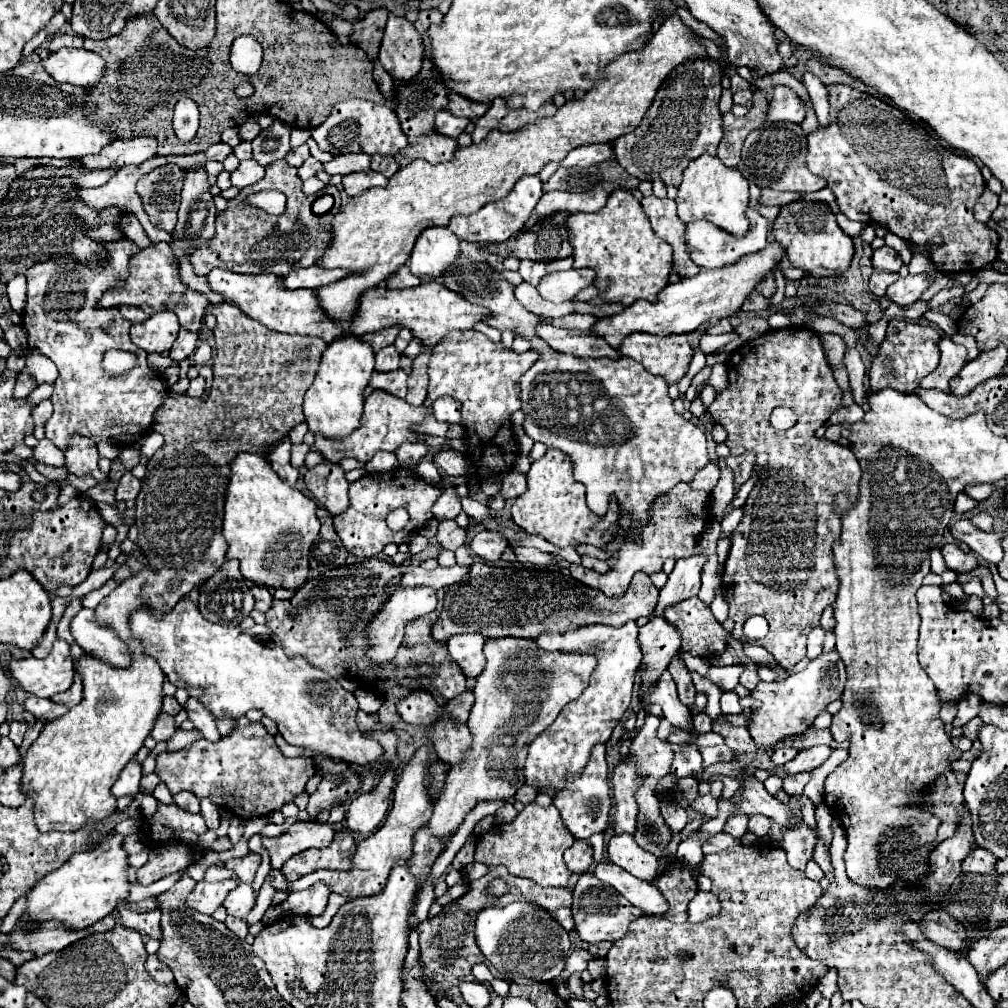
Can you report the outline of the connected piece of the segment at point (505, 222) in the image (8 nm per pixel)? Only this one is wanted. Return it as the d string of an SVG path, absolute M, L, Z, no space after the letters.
M537 175L535 177L523 177L523 179L519 179L519 183L515 183L515 189L507 197L493 201L493 203L487 203L485 207L481 207L479 211L471 213L471 215L455 215L455 217L451 217L447 227L463 241L479 241L479 243L505 241L525 227L533 209L539 203L541 195L543 195L541 179Z

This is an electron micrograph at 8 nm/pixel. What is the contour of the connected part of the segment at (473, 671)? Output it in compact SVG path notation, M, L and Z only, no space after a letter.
M481 633L451 635L447 639L449 655L453 657L455 663L459 663L463 667L463 673L467 677L477 677L485 667L483 643L485 643L485 637Z

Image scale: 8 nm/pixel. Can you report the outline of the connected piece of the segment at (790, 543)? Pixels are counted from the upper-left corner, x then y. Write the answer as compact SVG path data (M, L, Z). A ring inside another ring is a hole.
M803 327L767 331L763 337L741 345L727 361L727 371L729 387L723 393L717 393L707 411L727 429L725 445L731 449L731 455L749 449L757 453L755 471L759 473L759 481L743 507L745 515L731 533L731 551L725 561L723 597L729 603L729 617L735 621L731 635L737 641L749 641L743 635L743 623L751 615L763 615L769 621L769 633L765 639L753 643L765 647L775 655L782 668L790 670L806 656L807 635L819 625L823 609L835 603L839 577L833 563L833 545L841 537L841 517L835 513L835 499L843 493L849 497L851 505L857 503L861 467L849 447L815 437L815 429L825 425L831 413L843 405L841 389L833 379L831 365L827 363L817 333ZM779 405L785 405L799 415L797 423L787 431L777 431L769 423L771 411Z

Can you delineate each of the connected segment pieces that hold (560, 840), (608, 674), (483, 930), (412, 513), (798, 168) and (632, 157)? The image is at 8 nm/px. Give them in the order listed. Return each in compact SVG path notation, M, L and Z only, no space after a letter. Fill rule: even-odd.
M531 803L511 823L507 823L507 829L491 829L479 837L475 861L485 865L501 863L511 875L527 877L541 887L567 887L571 873L563 863L563 851L571 847L573 841L575 837L567 831L555 805L543 809L537 803Z
M635 621L625 623L623 627L609 625L587 625L569 629L565 633L541 633L533 639L543 651L561 651L561 653L591 653L597 659L597 667L591 675L589 687L583 695L563 707L555 723L547 731L537 735L529 745L525 761L525 783L531 787L555 787L563 789L567 785L567 775L581 775L591 751L597 743L607 743L617 721L623 717L631 703L635 673L641 665L641 647L637 641Z
M509 903L505 907L483 909L475 921L475 939L485 959L501 975L519 985L553 981L563 971L571 951L567 931L555 923L547 911L531 903Z
M397 467L393 471L383 471L383 473L367 473L361 479L353 481L349 485L349 501L351 507L347 511L343 511L343 515L335 515L333 523L335 523L335 531L341 537L345 549L361 559L373 557L377 553L381 553L385 549L385 545L395 543L401 545L405 543L407 535L413 535L415 531L419 531L421 527L425 527L425 523L429 519L433 519L431 507L439 497L439 487L433 483L427 483L425 479L421 479L419 475L413 475L411 471ZM403 507L409 511L409 523L405 529L401 531L391 531L385 523L385 517L389 511Z
M765 123L761 129L749 133L743 145L743 157L739 171L747 181L753 181L759 187L771 187L777 191L801 191L811 193L825 187L825 179L813 175L807 165L807 137L797 123Z
M709 57L681 63L659 87L653 105L639 127L615 139L615 159L639 181L661 179L665 185L679 185L683 171L699 155L717 153L721 133L721 67Z

